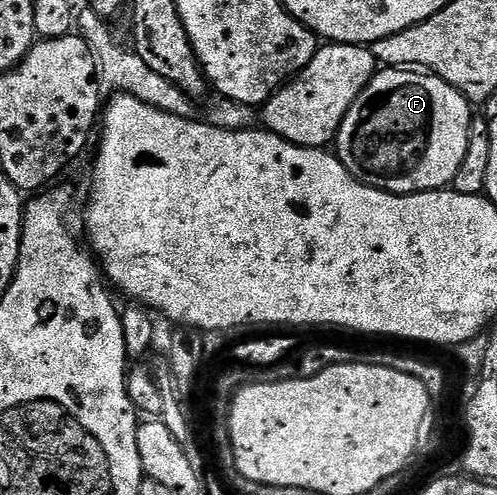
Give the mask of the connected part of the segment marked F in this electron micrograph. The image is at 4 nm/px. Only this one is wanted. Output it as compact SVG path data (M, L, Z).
M383 68L366 84L338 129L336 156L353 177L389 193L447 188L468 151L470 109L465 95L433 73Z

